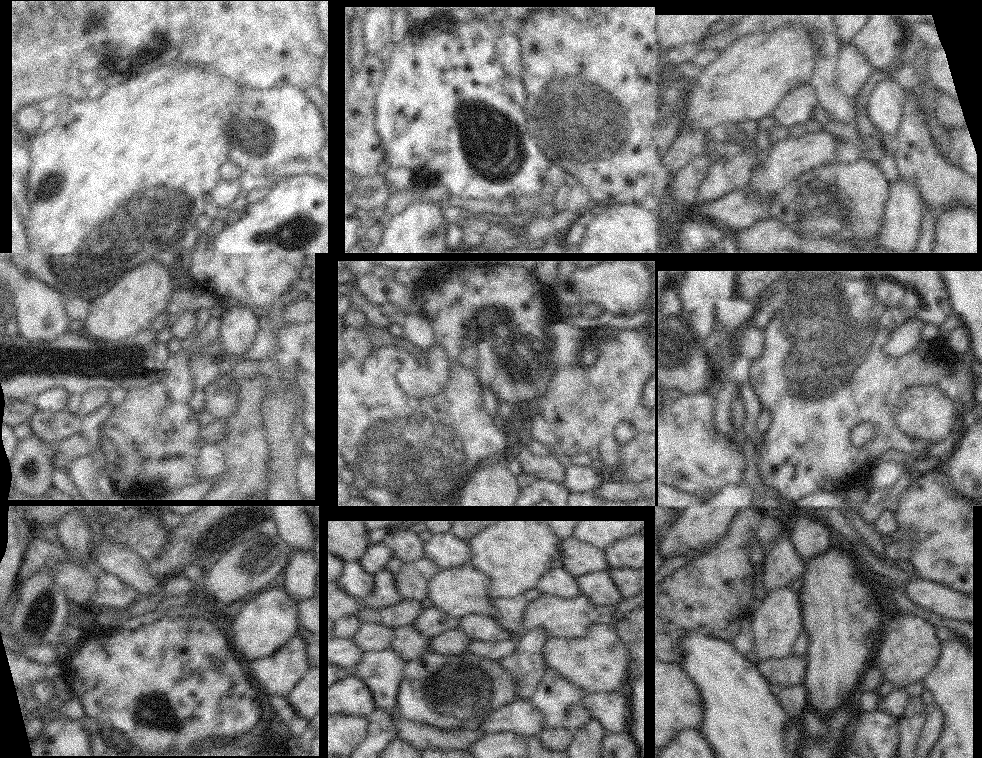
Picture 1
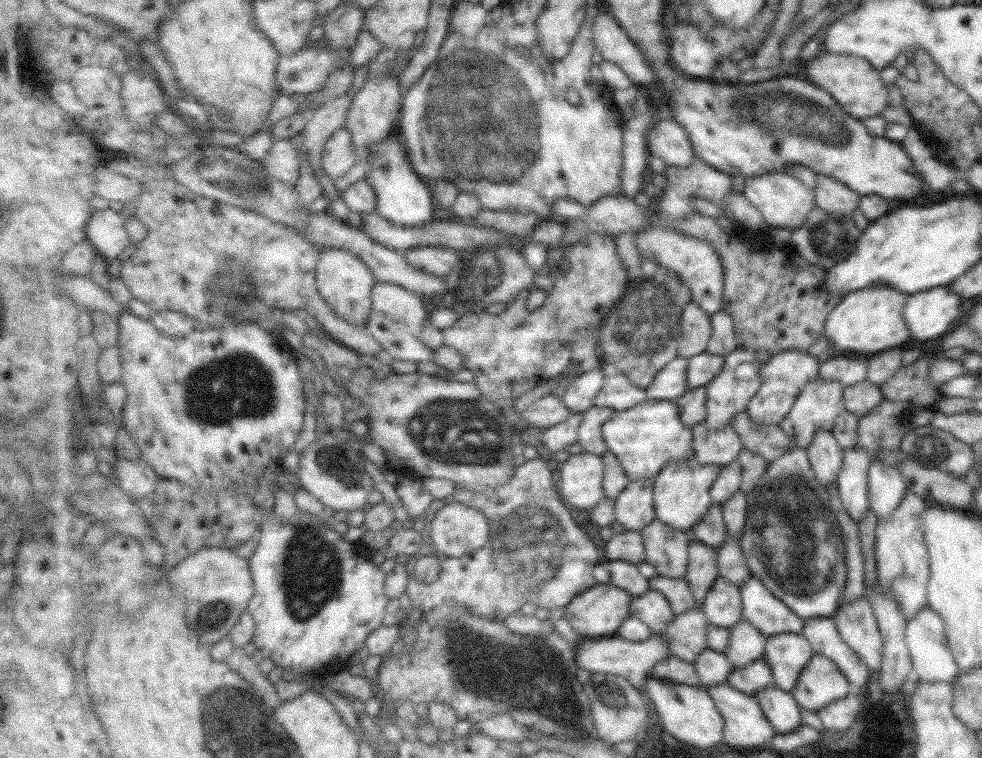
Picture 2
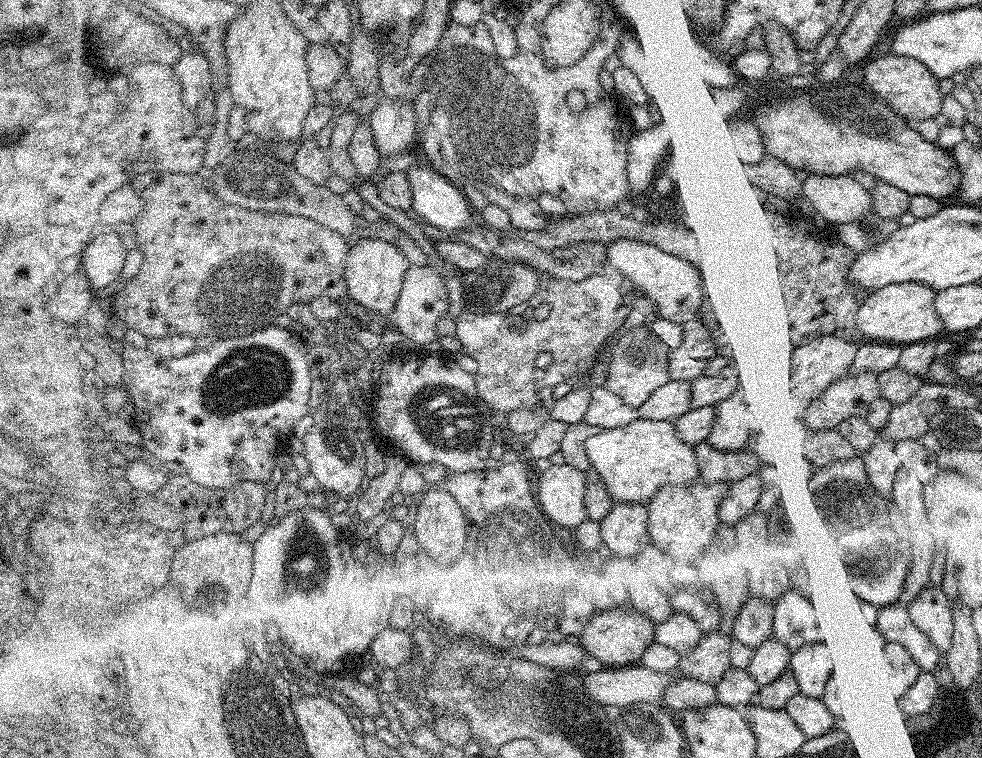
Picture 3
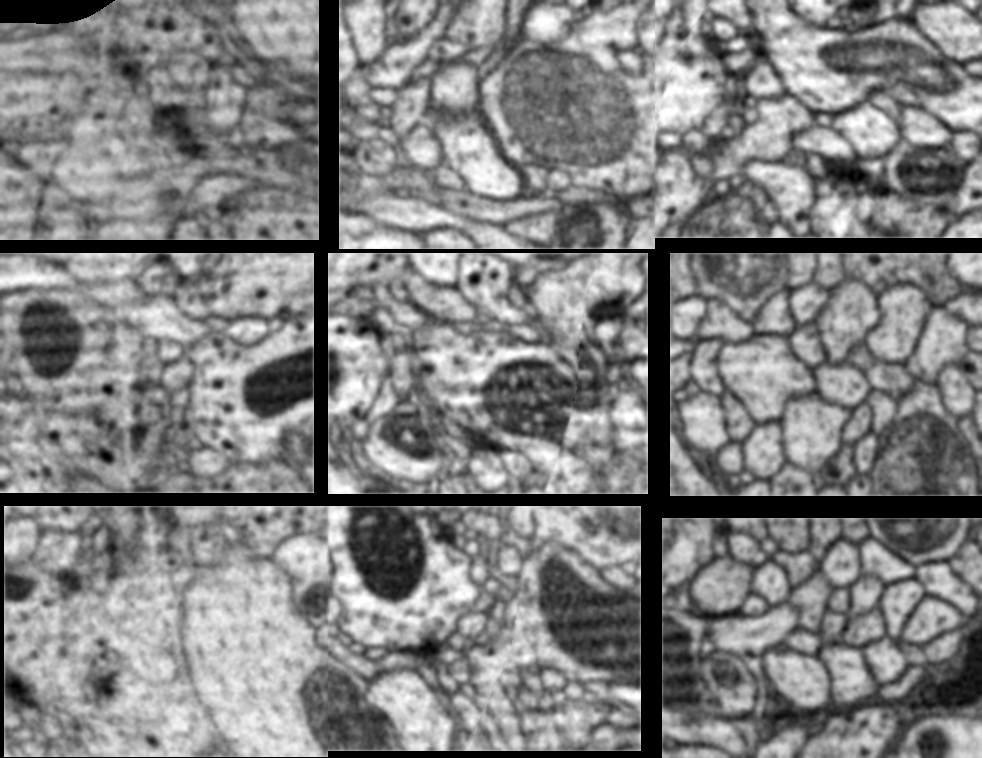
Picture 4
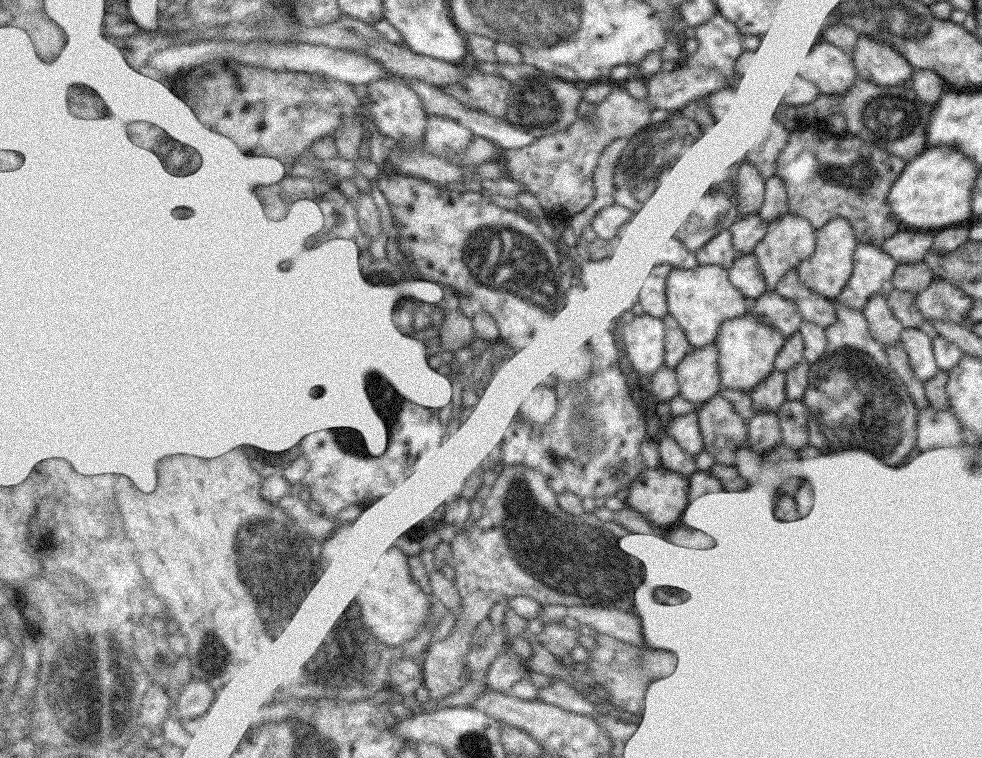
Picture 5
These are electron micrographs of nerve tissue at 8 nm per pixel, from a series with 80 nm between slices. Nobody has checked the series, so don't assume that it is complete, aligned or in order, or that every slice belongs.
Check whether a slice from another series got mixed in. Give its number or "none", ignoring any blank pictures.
none

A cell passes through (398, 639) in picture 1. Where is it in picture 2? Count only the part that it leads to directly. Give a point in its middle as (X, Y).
(735, 566)

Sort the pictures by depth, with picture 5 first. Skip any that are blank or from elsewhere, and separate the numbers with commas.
5, 4, 2, 3, 1

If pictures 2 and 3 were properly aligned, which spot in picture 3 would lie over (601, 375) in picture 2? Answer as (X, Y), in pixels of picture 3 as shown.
(589, 390)

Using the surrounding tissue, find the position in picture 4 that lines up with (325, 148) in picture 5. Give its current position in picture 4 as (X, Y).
(361, 287)

